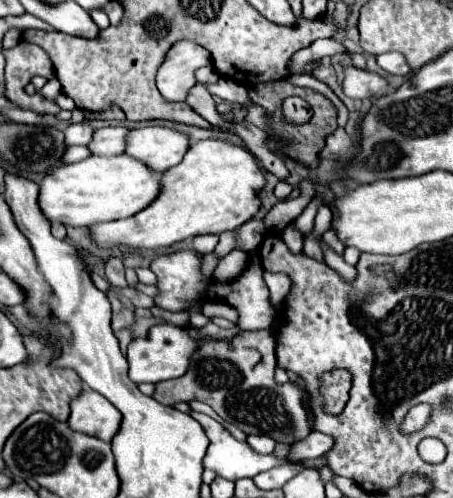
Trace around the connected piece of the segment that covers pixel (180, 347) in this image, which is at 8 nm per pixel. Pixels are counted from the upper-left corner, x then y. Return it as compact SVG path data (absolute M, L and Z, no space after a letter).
M158 324L154 328L150 328L146 338L138 338L132 340L128 346L128 376L134 384L142 384L142 382L162 382L162 380L170 380L170 378L178 378L180 374L184 374L184 370L188 368L188 358L192 354L192 350L196 350L198 342L192 340L186 332L186 328L178 328L174 324Z

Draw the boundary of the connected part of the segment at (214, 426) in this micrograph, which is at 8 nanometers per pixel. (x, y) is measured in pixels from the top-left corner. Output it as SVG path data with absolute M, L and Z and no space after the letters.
M190 412L190 416L202 424L206 436L210 438L210 446L208 446L208 452L204 456L204 468L216 472L216 476L222 476L226 480L234 480L236 482L238 478L254 478L260 472L266 472L266 470L270 470L274 466L282 466L282 464L288 462L288 458L278 458L274 454L258 454L246 442L238 442L220 422L216 422L214 418L210 418L206 414Z

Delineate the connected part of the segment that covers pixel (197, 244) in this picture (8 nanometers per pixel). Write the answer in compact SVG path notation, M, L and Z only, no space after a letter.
M206 234L206 236L196 236L196 238L194 238L194 242L192 242L194 250L196 250L198 254L202 254L202 256L210 254L210 252L214 250L214 246L216 246L216 244L218 244L218 236L216 236L216 234Z

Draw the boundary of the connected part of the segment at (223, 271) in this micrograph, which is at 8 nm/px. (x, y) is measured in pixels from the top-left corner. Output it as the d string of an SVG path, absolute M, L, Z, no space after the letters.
M232 250L230 254L226 254L226 256L218 262L212 278L214 278L216 282L232 282L232 280L236 280L246 268L248 268L248 254L242 252L242 250Z

